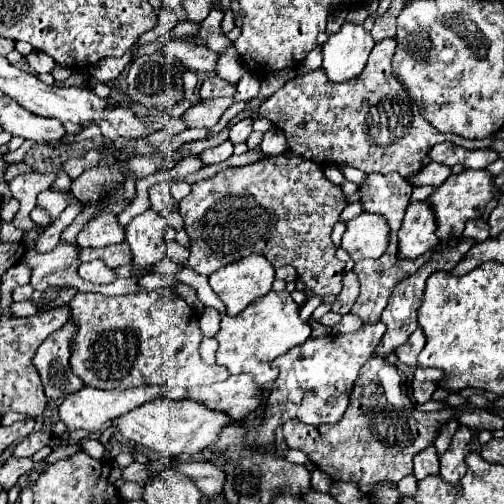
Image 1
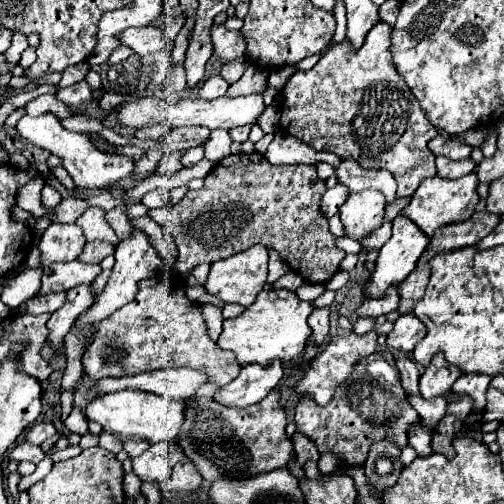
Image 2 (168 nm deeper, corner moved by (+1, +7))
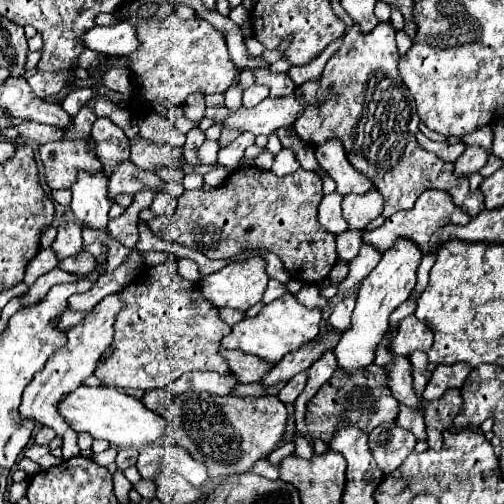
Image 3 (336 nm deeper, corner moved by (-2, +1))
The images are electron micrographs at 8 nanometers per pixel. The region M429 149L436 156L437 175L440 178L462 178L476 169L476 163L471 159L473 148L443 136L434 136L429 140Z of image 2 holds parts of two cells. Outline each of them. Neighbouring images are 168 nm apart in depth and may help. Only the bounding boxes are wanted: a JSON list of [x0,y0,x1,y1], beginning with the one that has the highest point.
[[429,136,473,160],[435,156,476,178]]

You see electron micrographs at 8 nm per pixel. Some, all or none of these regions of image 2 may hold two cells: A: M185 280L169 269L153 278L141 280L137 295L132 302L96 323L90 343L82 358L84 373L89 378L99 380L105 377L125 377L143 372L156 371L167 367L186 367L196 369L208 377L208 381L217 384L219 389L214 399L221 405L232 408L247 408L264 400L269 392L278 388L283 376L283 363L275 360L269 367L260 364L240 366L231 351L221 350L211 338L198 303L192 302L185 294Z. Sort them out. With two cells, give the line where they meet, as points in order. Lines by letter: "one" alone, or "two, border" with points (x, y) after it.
A: two, border (242, 367), (231, 381), (219, 387)

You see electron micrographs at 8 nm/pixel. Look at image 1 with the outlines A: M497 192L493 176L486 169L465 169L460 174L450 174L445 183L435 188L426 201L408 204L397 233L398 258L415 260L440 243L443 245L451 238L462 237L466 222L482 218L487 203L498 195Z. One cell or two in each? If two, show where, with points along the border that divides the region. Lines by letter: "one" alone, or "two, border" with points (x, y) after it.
A: two, border (426, 201), (426, 205), (434, 216), (436, 226), (434, 234), (440, 242)

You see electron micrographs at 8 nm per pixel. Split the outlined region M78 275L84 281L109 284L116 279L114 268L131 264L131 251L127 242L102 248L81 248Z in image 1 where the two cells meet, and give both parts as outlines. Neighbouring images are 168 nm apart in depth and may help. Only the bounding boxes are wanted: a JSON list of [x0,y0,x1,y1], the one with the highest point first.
[[79,242,131,268],[77,259,117,285]]

